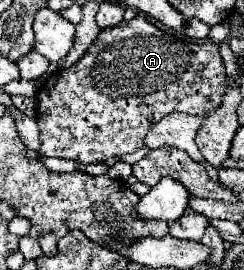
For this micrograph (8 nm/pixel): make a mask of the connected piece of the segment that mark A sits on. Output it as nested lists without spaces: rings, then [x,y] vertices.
[[[137,16],[131,22],[101,30],[101,36],[89,46],[79,62],[65,70],[57,70],[37,92],[37,124],[39,124],[39,156],[69,158],[81,164],[105,162],[143,148],[143,138],[151,124],[171,112],[205,116],[219,104],[225,88],[225,64],[215,42],[193,42],[185,36],[165,32]]]

